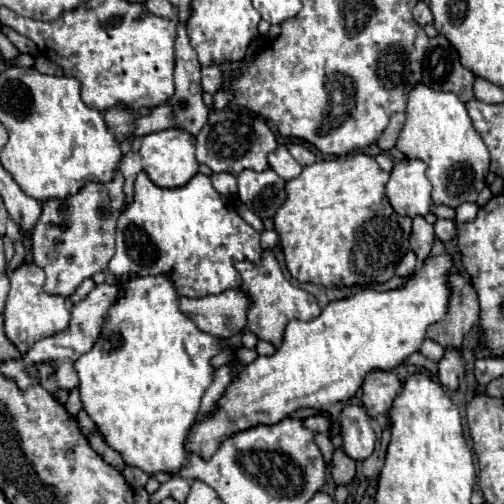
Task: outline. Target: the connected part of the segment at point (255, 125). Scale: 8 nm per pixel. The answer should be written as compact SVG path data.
M227 106L223 110L211 110L207 124L195 138L197 162L209 166L213 172L229 172L237 176L239 172L251 168L255 172L267 170L267 156L279 148L279 138L267 124L267 120L251 110Z

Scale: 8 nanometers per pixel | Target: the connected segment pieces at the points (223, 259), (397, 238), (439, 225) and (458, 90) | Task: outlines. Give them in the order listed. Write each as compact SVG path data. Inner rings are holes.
M143 172L135 180L135 198L117 222L117 248L109 272L117 280L131 276L171 276L177 292L187 298L221 294L241 288L235 262L261 260L261 234L251 228L213 188L209 176L197 174L181 188L159 188Z
M359 152L305 166L297 178L287 182L287 204L279 208L273 224L281 240L287 270L293 278L319 286L353 286L381 284L395 274L395 266L409 250L411 220L407 216L401 218L391 208L385 194L387 180L389 174L379 168L375 158Z
M439 218L439 220L435 222L435 236L441 238L443 242L453 240L453 236L455 236L455 224L453 224L453 220L443 220L443 218Z
M445 36L431 38L423 58L423 84L433 90L453 92L459 100L469 102L473 98L473 82L473 72L461 66L459 54L449 40Z

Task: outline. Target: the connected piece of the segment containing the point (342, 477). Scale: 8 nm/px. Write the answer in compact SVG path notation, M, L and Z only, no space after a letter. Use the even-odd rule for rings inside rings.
M333 436L333 446L337 448L335 456L333 456L333 464L331 464L331 474L333 474L333 480L335 484L341 484L341 486L347 486L353 482L357 470L355 470L355 462L343 454L341 450L341 444L339 444L341 436Z

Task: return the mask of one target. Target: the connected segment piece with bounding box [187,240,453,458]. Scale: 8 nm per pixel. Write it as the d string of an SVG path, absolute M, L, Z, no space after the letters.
M435 240L429 258L401 288L365 288L349 298L329 302L327 308L309 322L291 320L285 328L281 348L273 356L259 356L247 364L245 370L231 380L219 400L217 414L191 428L187 450L209 458L233 432L257 424L277 424L299 408L327 410L335 418L361 388L369 372L393 370L403 364L421 348L427 338L427 328L443 320L451 298L451 268L453 256L441 240Z

